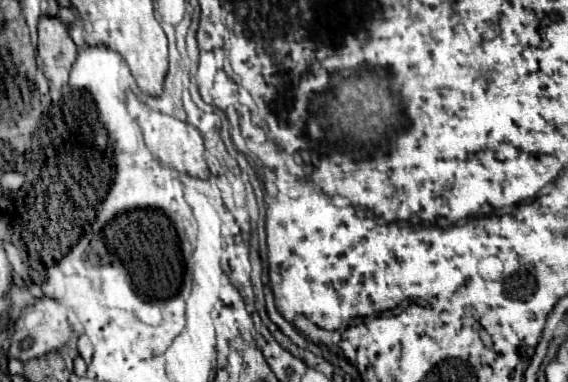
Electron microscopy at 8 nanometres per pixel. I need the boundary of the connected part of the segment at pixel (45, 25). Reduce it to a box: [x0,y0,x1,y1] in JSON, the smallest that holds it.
[37,16,77,90]

